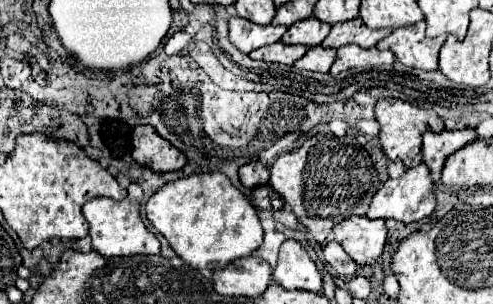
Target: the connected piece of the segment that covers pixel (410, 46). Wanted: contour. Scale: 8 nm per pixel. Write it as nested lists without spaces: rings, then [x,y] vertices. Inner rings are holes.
[[[419,21],[411,27],[395,29],[389,37],[381,39],[375,47],[393,51],[397,61],[401,61],[407,67],[435,71],[439,49],[445,43],[445,39],[447,39],[447,35],[429,39],[425,35],[425,21]]]

